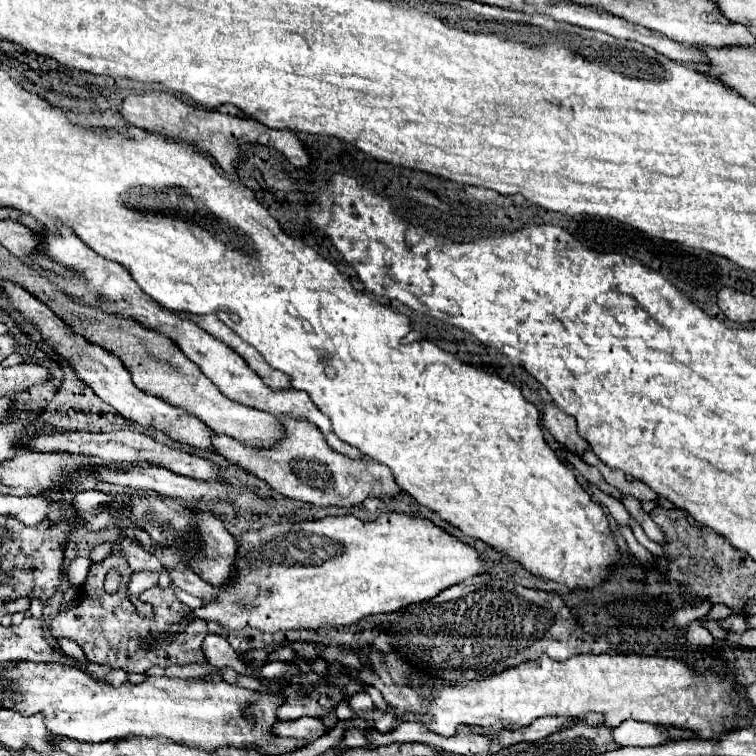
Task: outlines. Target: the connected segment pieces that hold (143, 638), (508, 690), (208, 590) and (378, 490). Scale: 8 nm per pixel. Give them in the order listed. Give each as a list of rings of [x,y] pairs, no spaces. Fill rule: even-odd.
[[[108,556],[106,560],[102,560],[98,564],[92,564],[86,582],[78,588],[76,604],[70,606],[68,610],[60,610],[56,616],[52,616],[48,620],[52,638],[54,640],[60,640],[60,638],[74,640],[84,650],[84,654],[90,662],[108,664],[112,668],[122,668],[128,674],[140,674],[140,672],[146,672],[152,666],[166,668],[166,666],[206,664],[206,656],[202,652],[202,642],[208,636],[208,626],[206,626],[208,622],[198,620],[198,618],[190,618],[192,608],[188,608],[186,604],[182,604],[178,600],[178,596],[174,594],[176,586],[172,582],[170,582],[168,588],[160,588],[156,584],[156,586],[152,586],[152,588],[148,588],[146,592],[140,594],[140,600],[150,602],[156,610],[154,620],[140,618],[134,604],[128,598],[130,576],[132,576],[132,570],[130,570],[124,556]],[[112,568],[116,568],[122,574],[122,586],[116,594],[108,594],[104,590],[104,578],[106,578],[108,570],[112,570]],[[184,618],[188,620],[188,624],[182,632],[174,634],[172,640],[152,644],[154,634],[166,632],[172,624],[180,624],[180,620],[184,620]],[[146,642],[148,642],[148,646],[146,646]]]
[[[294,642],[292,648],[298,652],[298,660],[294,660],[302,670],[302,678],[294,678],[286,684],[284,688],[284,708],[278,710],[278,718],[282,720],[296,720],[300,716],[324,716],[326,712],[334,710],[334,706],[344,700],[344,696],[350,696],[354,692],[362,690],[362,684],[370,684],[382,692],[390,708],[386,712],[394,714],[396,718],[402,718],[404,712],[416,712],[416,714],[426,714],[432,720],[424,718],[424,726],[440,736],[456,736],[458,734],[458,724],[468,724],[468,726],[482,726],[490,734],[496,734],[504,728],[508,730],[518,730],[522,726],[530,726],[536,718],[540,716],[572,716],[572,718],[582,718],[588,712],[600,712],[606,716],[604,726],[616,728],[624,720],[640,720],[640,722],[650,722],[656,726],[676,726],[676,728],[690,728],[696,730],[702,738],[716,740],[724,732],[732,728],[732,724],[726,724],[726,720],[738,720],[738,704],[740,704],[740,716],[752,716],[750,704],[738,702],[738,696],[732,692],[732,682],[728,680],[716,680],[714,676],[698,676],[694,670],[684,666],[678,660],[672,658],[658,658],[658,656],[634,656],[634,654],[578,654],[572,656],[564,662],[552,660],[546,654],[534,662],[524,662],[518,668],[508,668],[500,674],[494,674],[482,682],[462,682],[462,684],[448,684],[438,678],[428,678],[414,670],[408,662],[404,662],[400,656],[394,652],[390,654],[380,654],[374,648],[368,648],[366,654],[370,658],[370,664],[374,666],[376,672],[364,668],[360,672],[352,668],[344,668],[342,676],[342,666],[332,664],[328,676],[318,678],[308,664],[308,658],[316,658],[318,652],[314,650],[314,644],[308,642]]]
[[[168,570],[170,572],[170,580],[178,586],[178,588],[182,588],[182,590],[186,590],[186,592],[190,592],[192,596],[196,596],[196,598],[200,598],[200,600],[206,600],[206,602],[210,602],[216,594],[218,594],[218,588],[216,586],[212,586],[210,582],[206,582],[202,576],[198,576],[196,572],[192,572],[192,570]]]
[[[280,416],[278,420],[284,426],[284,438],[280,444],[274,444],[270,448],[250,448],[238,444],[238,440],[232,436],[220,436],[218,432],[212,432],[210,440],[214,448],[232,464],[266,480],[276,492],[286,498],[304,500],[316,506],[354,506],[358,502],[364,502],[366,496],[384,498],[396,496],[400,492],[398,484],[394,484],[390,468],[384,464],[378,464],[370,458],[350,460],[348,456],[334,452],[324,440],[322,432],[318,432],[318,428],[314,428],[314,424],[308,420],[294,420],[290,416]]]

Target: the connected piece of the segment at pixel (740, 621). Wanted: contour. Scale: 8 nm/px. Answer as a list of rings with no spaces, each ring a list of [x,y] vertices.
[[[733,614],[729,617],[719,619],[718,622],[721,628],[725,631],[732,630],[737,633],[743,633],[744,631],[749,629],[745,623],[745,617],[738,614]]]

